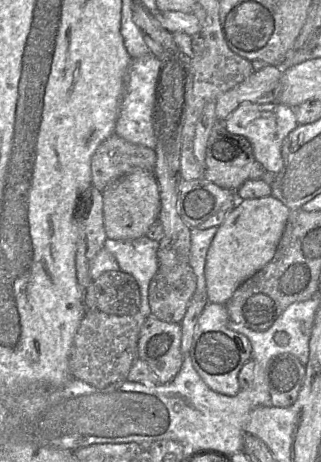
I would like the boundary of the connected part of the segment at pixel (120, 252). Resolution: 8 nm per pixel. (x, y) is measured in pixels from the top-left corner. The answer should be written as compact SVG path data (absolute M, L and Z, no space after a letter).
M142 236L131 241L107 238L104 248L116 259L119 270L130 274L139 287L140 311L146 318L150 316L148 301L149 285L158 271L157 250L159 243Z

